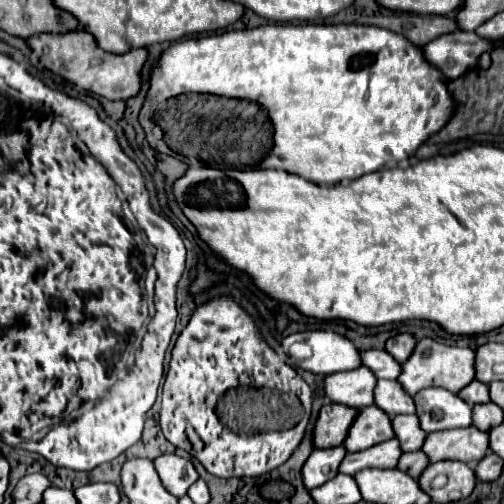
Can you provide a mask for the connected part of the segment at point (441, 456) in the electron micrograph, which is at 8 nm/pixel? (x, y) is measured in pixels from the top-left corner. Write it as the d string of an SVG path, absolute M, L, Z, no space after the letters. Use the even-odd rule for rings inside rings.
M475 426L431 432L427 434L421 452L427 454L429 462L459 460L473 468L489 452L489 438L487 432L481 432Z

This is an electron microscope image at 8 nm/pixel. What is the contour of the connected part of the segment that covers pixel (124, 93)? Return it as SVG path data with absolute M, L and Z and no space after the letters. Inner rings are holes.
M41 32L39 36L29 36L27 40L29 50L37 56L43 70L49 70L61 76L65 82L75 84L91 94L103 96L107 100L127 100L135 96L141 88L141 66L147 58L145 48L137 48L125 54L111 54L97 46L95 38L89 32L65 32L65 34L51 34Z

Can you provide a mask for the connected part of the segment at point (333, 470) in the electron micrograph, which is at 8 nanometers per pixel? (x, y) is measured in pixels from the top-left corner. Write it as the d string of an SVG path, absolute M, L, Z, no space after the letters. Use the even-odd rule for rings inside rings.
M335 446L327 450L313 450L307 458L307 464L303 464L303 486L307 490L313 490L327 480L335 478L339 474L339 464L345 458L345 448Z

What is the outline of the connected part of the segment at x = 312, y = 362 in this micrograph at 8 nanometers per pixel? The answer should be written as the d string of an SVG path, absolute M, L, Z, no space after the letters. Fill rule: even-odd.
M315 330L315 332L291 334L281 342L283 350L289 350L293 342L307 342L313 348L313 356L309 360L297 362L295 368L301 368L313 374L335 374L335 372L353 370L361 366L359 350L353 346L353 342L349 342L347 338L335 332ZM345 354L347 354L347 360L341 360L345 358Z

